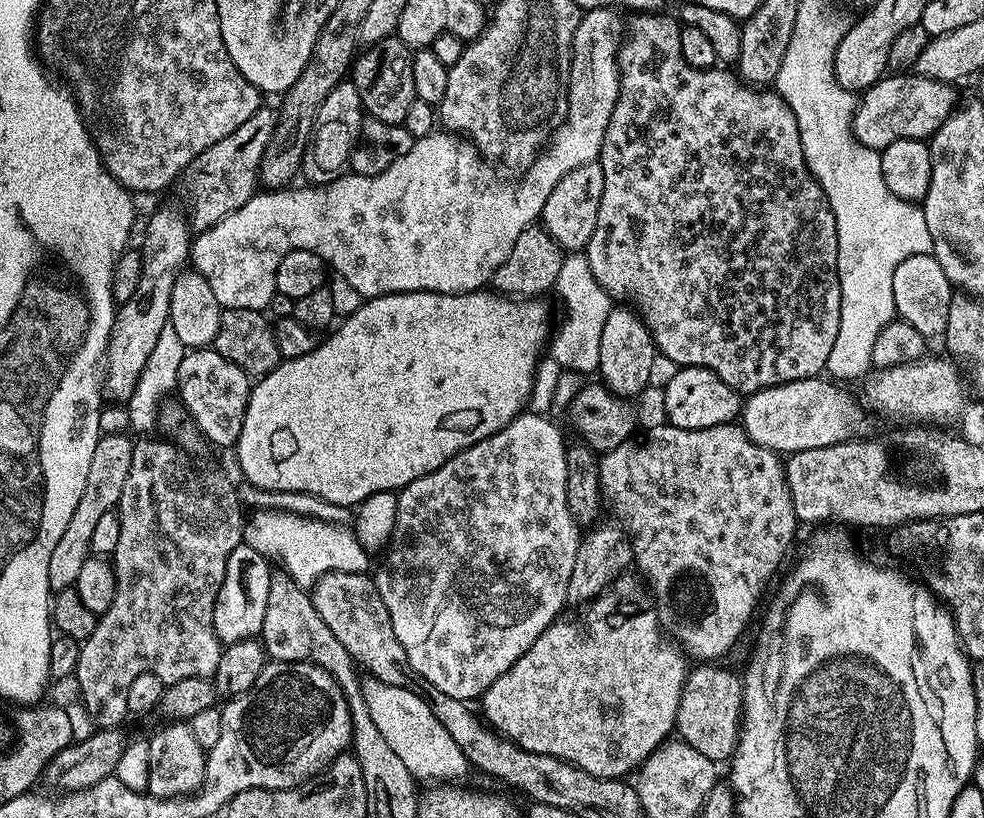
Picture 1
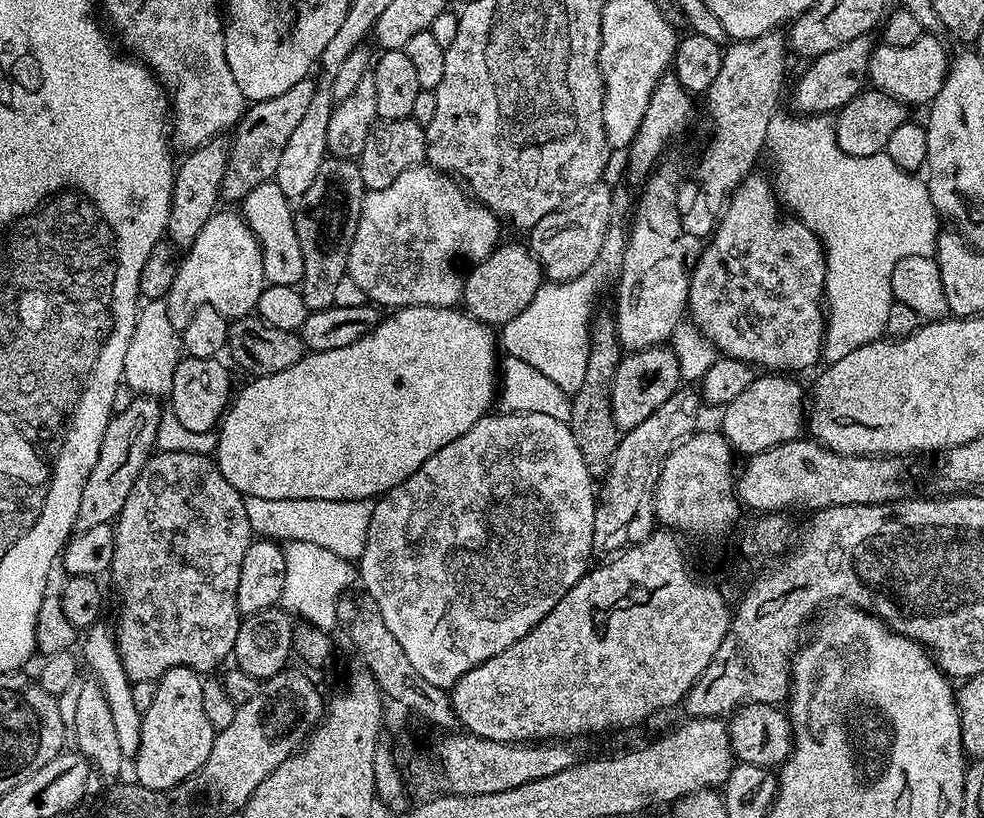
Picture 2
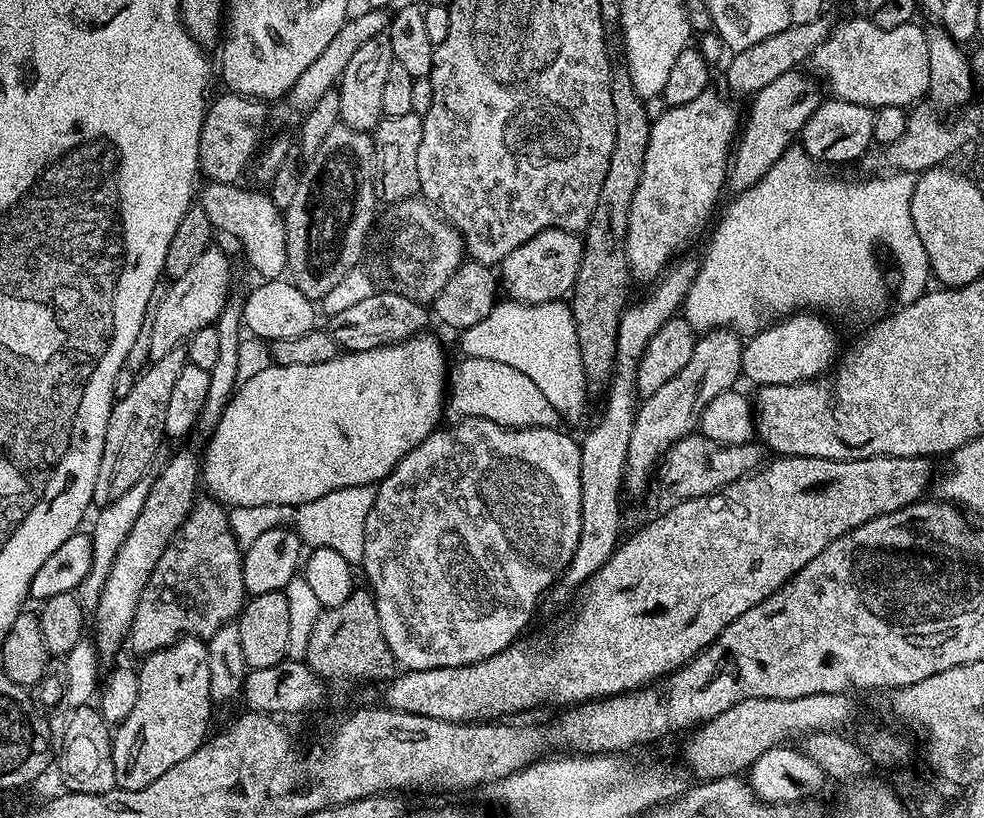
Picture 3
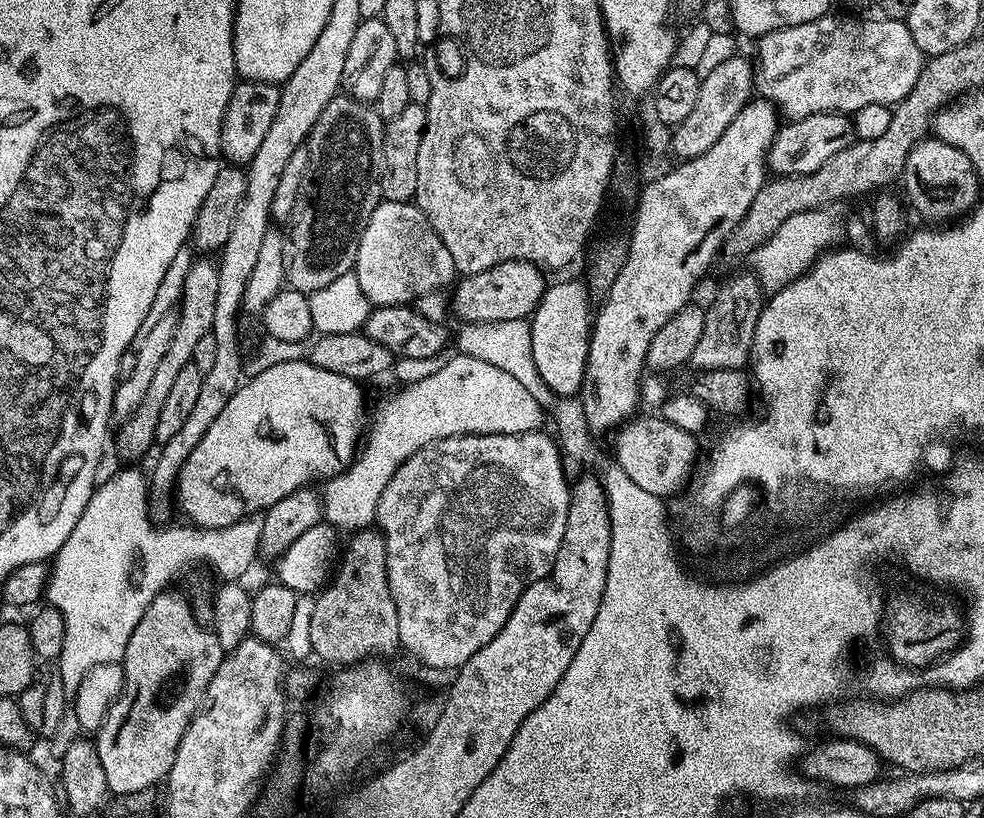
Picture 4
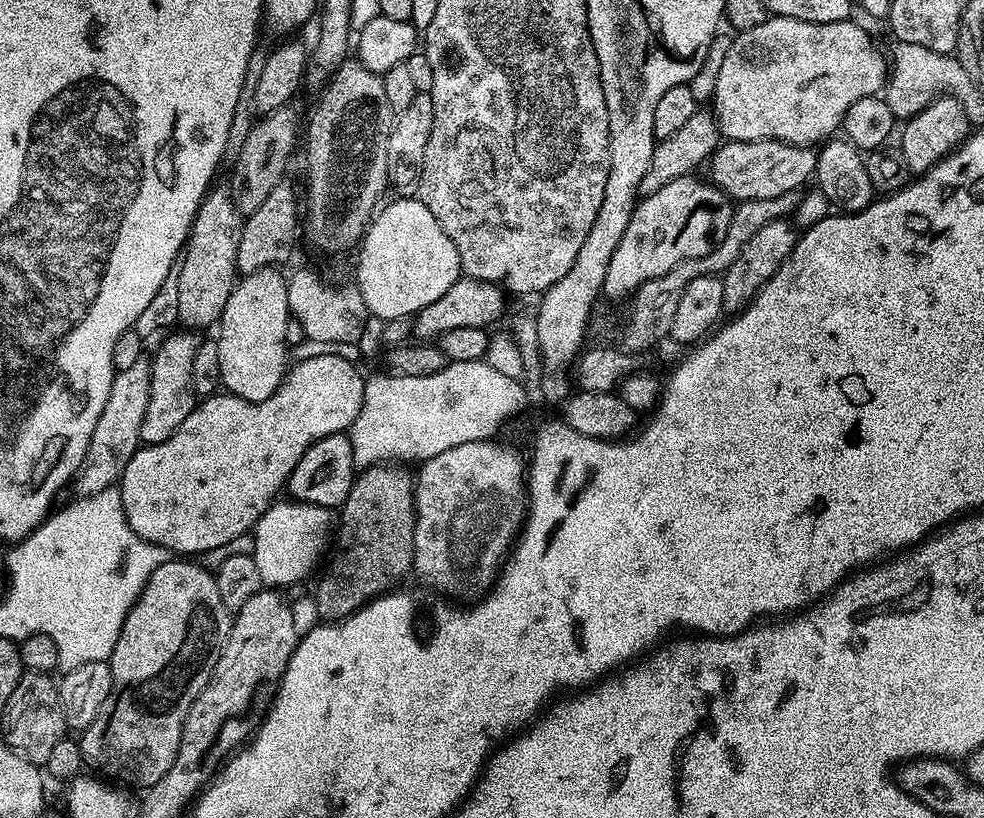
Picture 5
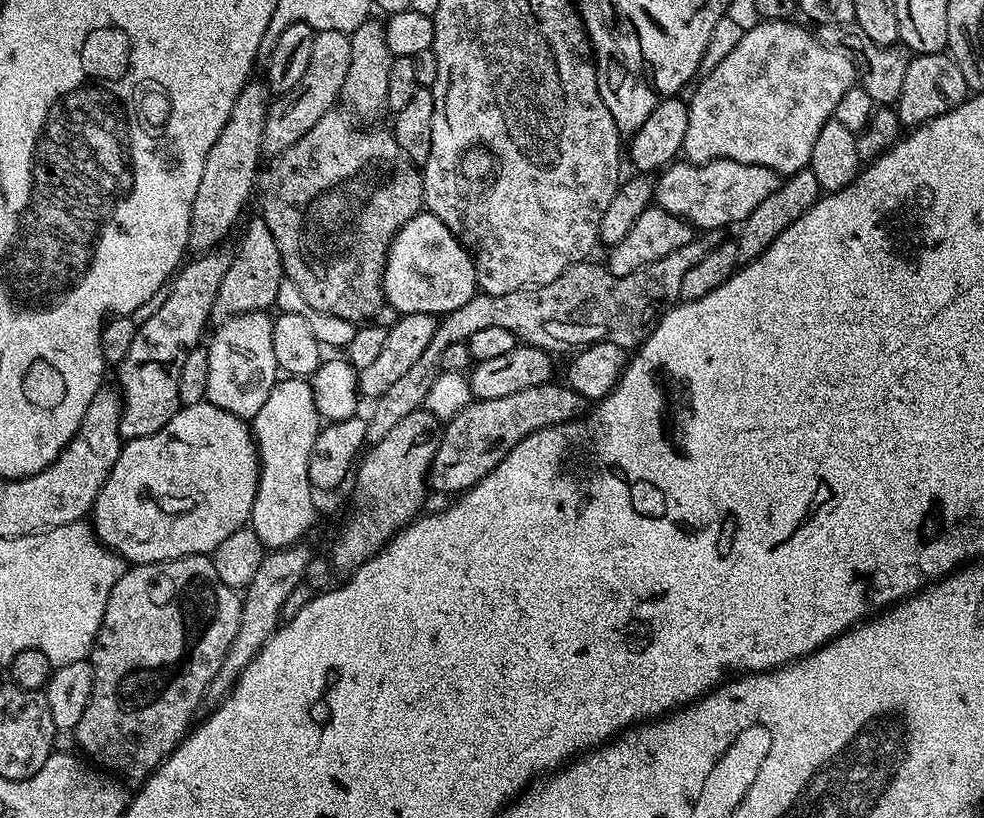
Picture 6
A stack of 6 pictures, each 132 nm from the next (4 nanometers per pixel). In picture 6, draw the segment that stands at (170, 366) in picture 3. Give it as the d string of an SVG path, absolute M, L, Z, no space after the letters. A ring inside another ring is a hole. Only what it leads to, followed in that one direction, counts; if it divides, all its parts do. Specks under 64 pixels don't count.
M249 79L238 94L230 110L230 118L226 118L226 126L222 126L222 134L218 134L218 142L214 142L214 146L210 146L210 154L206 154L206 166L202 166L198 194L194 194L194 206L190 210L188 247L193 253L203 254L219 249L223 245L220 243L232 231L237 231L240 215L256 182L256 167L262 159L262 130L270 103L267 83L256 79Z

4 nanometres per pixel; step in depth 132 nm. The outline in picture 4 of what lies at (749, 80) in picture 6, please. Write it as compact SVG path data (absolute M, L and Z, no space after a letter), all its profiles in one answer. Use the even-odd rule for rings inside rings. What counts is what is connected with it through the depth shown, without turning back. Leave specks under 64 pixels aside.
M829 14L827 16L823 16L822 18L818 18L814 22L806 22L802 26L790 26L789 28L779 28L778 30L774 30L773 32L767 32L766 35L759 37L758 44L760 44L760 64L758 60L758 67L754 72L754 88L757 93L763 99L769 100L776 106L777 109L781 113L785 112L785 117L788 120L801 120L802 118L806 118L810 114L822 114L823 112L839 112L841 114L851 114L857 112L862 106L870 106L871 104L887 104L889 106L895 106L900 103L900 101L905 100L907 96L910 94L910 90L914 90L914 82L918 82L918 78L920 77L920 72L924 69L924 65L926 63L926 57L923 52L918 50L918 42L914 42L914 38L910 38L910 30L908 29L907 23L902 20L890 20L887 18L879 18L880 20L864 20L859 24L858 21L855 20L852 16L835 16L835 14Z

